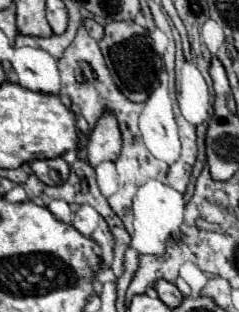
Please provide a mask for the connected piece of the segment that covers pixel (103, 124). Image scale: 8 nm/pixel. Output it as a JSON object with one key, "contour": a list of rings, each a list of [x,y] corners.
{"contour":[[[107,110],[103,116],[99,116],[95,128],[89,132],[87,138],[87,158],[91,166],[97,166],[103,160],[115,160],[121,152],[123,140],[117,116]]]}

